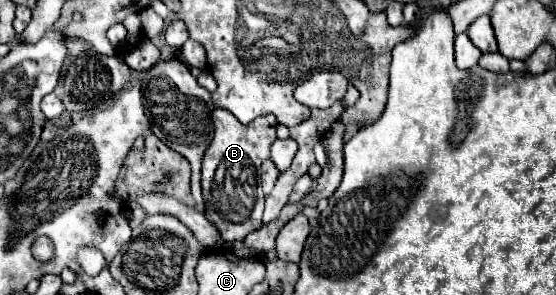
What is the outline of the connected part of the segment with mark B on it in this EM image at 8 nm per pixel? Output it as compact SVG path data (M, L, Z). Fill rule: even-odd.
M215 108L213 124L215 124L215 136L205 152L203 170L201 170L205 216L209 218L209 222L213 222L219 228L221 238L225 242L243 240L249 232L261 228L263 224L261 222L263 194L253 168L261 166L271 156L269 148L277 140L275 134L277 120L273 118L273 114L267 114L245 126L237 118L233 118L233 114L229 114L227 110Z

